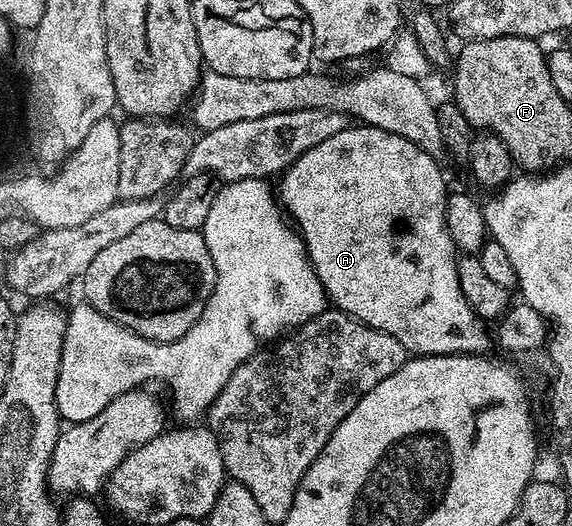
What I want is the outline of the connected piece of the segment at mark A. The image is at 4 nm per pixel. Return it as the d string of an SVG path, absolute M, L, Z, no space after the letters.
M349 126L341 130L341 134L333 134L333 138L321 142L321 146L313 146L313 150L303 152L301 158L291 163L290 168L282 173L278 181L280 184L279 188L277 184L277 200L293 221L299 235L303 237L303 246L307 250L307 257L311 259L313 270L317 278L321 278L321 286L328 301L338 311L385 334L393 334L393 338L397 338L397 342L401 342L401 346L415 356L477 356L486 353L487 347L492 347L493 336L485 321L471 309L469 302L465 302L465 294L461 294L457 249L449 238L449 230L445 226L445 206L449 187L447 188L446 182L443 181L443 172L439 167L440 161L425 154L425 150L409 142L409 138L389 134L380 128Z

